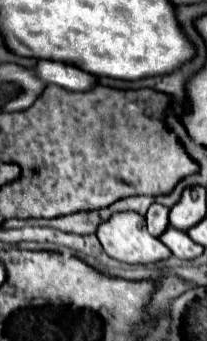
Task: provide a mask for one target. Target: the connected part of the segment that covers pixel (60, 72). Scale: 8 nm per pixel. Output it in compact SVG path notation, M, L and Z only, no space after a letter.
M39 60L37 76L45 80L45 84L57 84L69 90L79 90L79 92L89 92L95 88L97 78L89 72L83 72L81 68L65 62L55 62L55 60Z

